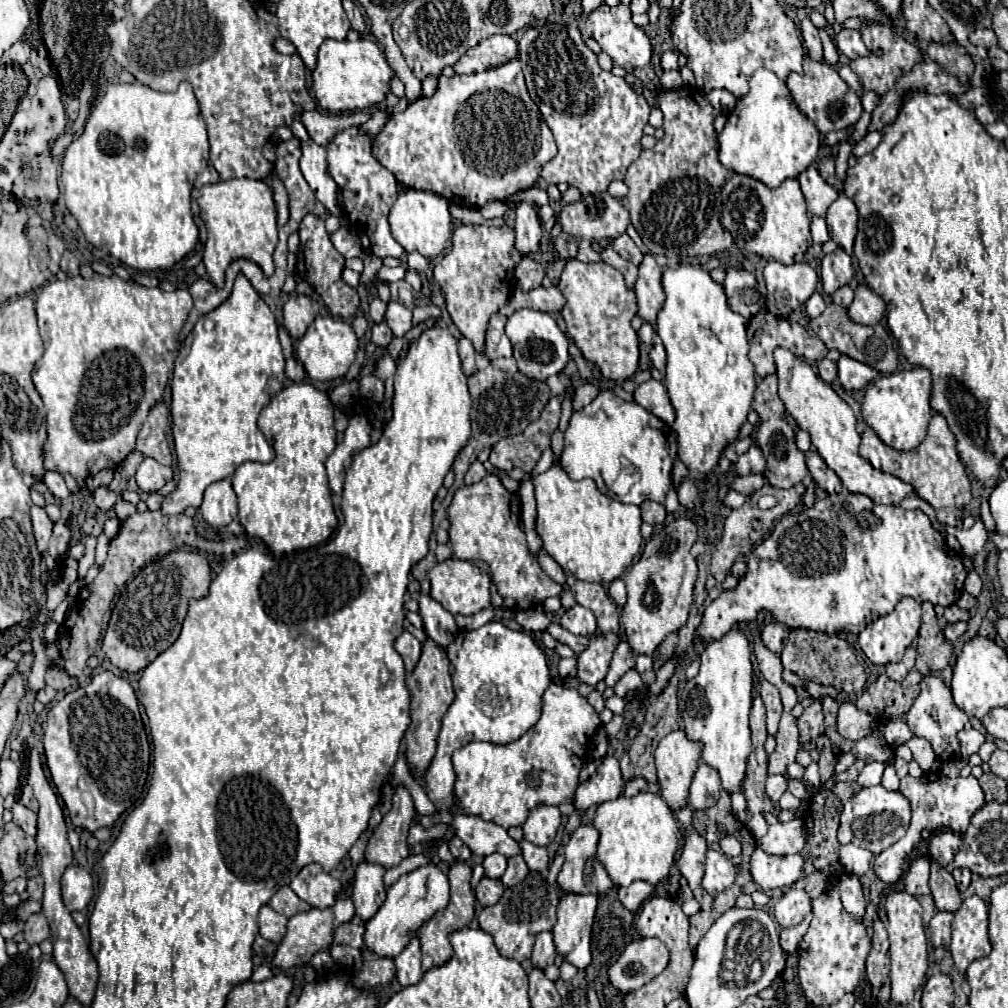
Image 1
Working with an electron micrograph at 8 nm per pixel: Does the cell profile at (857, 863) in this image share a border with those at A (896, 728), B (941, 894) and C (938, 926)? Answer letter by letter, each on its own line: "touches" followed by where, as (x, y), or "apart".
A: apart
B: apart
C: apart

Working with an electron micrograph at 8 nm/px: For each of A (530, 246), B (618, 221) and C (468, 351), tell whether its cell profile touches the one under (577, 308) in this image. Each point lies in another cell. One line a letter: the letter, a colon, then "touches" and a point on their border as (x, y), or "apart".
A: apart
B: touches (587, 262)
C: apart

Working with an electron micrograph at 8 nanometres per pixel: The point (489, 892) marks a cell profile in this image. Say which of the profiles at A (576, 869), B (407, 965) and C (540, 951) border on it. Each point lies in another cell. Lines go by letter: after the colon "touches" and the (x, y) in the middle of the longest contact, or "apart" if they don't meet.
A: apart
B: apart
C: apart

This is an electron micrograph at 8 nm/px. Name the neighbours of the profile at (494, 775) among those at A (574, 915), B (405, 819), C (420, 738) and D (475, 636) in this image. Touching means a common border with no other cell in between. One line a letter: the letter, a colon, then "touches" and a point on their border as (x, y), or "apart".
A: apart
B: apart
C: apart
D: touches (492, 743)

